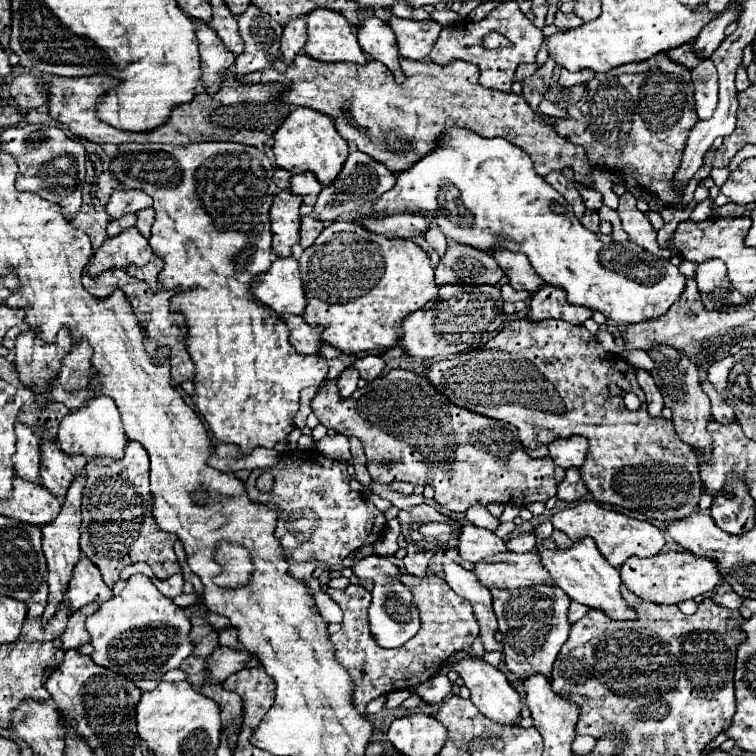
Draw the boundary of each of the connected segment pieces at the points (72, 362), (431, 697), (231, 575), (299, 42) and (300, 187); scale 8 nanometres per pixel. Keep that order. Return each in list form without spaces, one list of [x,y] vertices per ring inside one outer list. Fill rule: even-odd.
[[[86,338],[82,342],[74,342],[66,358],[62,358],[62,366],[58,372],[58,382],[64,390],[78,390],[84,388],[88,382],[92,350]]]
[[[438,672],[438,674],[434,674],[432,678],[428,678],[426,682],[414,686],[412,692],[420,694],[422,700],[434,704],[434,702],[442,702],[442,698],[452,692],[452,686],[454,686],[454,684],[450,682],[450,678],[448,678],[444,672]]]
[[[228,542],[218,544],[216,562],[222,566],[222,574],[216,576],[218,586],[244,586],[254,572],[250,554],[242,546],[234,546]]]
[[[292,18],[286,26],[284,26],[284,34],[282,34],[282,42],[280,42],[280,54],[282,60],[288,64],[292,64],[294,56],[298,52],[302,52],[306,42],[306,22],[304,18]]]
[[[302,172],[302,174],[296,174],[296,176],[290,178],[290,190],[294,194],[300,194],[304,204],[314,206],[316,198],[318,198],[318,194],[322,190],[322,184],[318,182],[318,178],[314,178],[314,174]]]

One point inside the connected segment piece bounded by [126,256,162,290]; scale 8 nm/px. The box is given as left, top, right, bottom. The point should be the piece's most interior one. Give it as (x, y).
(149, 272)

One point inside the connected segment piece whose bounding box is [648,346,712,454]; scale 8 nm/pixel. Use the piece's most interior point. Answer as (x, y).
(674, 374)

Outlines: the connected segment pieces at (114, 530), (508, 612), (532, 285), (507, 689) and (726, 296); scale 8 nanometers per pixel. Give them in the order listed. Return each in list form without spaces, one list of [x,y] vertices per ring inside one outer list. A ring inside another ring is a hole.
[[[126,442],[124,458],[92,458],[86,464],[86,486],[82,498],[82,538],[80,548],[102,572],[108,588],[120,579],[127,580],[135,573],[149,578],[166,580],[172,574],[180,574],[174,544],[176,536],[158,530],[158,524],[150,516],[152,494],[150,494],[150,464],[146,450],[134,442]]]
[[[542,584],[536,588],[516,588],[516,590],[496,590],[492,588],[494,598],[494,612],[498,618],[498,630],[504,636],[504,660],[506,666],[520,678],[528,678],[530,674],[542,672],[550,678],[552,664],[568,640],[570,634],[570,620],[568,620],[568,606],[570,598],[554,586]]]
[[[496,250],[492,254],[494,254],[496,262],[500,264],[500,268],[506,272],[506,276],[510,278],[512,288],[534,294],[536,290],[540,290],[544,286],[542,278],[534,272],[534,268],[530,266],[530,262],[524,254],[516,254],[510,250]]]
[[[470,656],[466,660],[460,660],[456,664],[446,664],[446,666],[454,668],[462,676],[462,684],[470,690],[472,704],[486,718],[490,718],[490,720],[494,720],[494,722],[498,722],[502,726],[518,726],[520,724],[520,720],[522,720],[522,716],[520,716],[522,698],[520,698],[520,694],[512,688],[512,684],[506,680],[506,676],[498,668],[486,664],[482,658],[474,658],[474,656]]]
[[[708,260],[698,264],[696,282],[706,310],[722,310],[726,306],[740,306],[748,302],[748,298],[730,284],[722,260]]]

